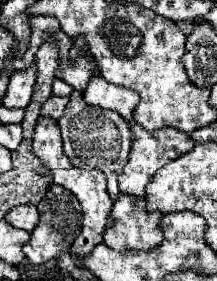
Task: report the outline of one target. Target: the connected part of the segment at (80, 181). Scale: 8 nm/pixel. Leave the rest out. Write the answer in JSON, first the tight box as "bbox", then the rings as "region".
{"bbox":[51,168,111,258],"region":[[[69,168],[69,170],[51,170],[51,184],[59,184],[63,188],[67,188],[71,194],[77,196],[77,200],[81,202],[83,206],[83,228],[81,228],[81,234],[77,236],[77,240],[71,244],[71,252],[77,256],[77,258],[85,258],[89,256],[89,252],[101,244],[101,238],[103,238],[103,232],[107,228],[107,222],[109,222],[109,214],[111,214],[111,198],[107,194],[107,186],[105,186],[105,174],[99,172],[99,170],[81,170],[81,168]]]}

